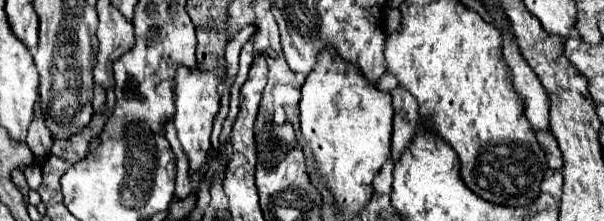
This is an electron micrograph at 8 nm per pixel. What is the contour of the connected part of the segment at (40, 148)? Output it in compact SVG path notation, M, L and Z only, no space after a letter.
M37 97L35 117L33 117L33 121L29 125L29 133L27 133L27 145L31 147L37 163L43 163L43 159L47 157L47 151L49 151L51 143L53 143L51 131L47 129L45 121L43 121L43 111L39 109L39 97Z

